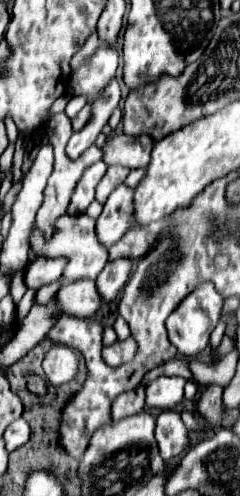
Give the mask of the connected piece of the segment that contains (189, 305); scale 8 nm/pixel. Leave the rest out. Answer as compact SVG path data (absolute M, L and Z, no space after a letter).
M202 284L196 288L166 320L168 328L168 340L172 346L176 346L178 354L182 356L196 356L208 346L210 332L216 328L220 320L220 310L222 310L222 296L214 290L212 284Z

